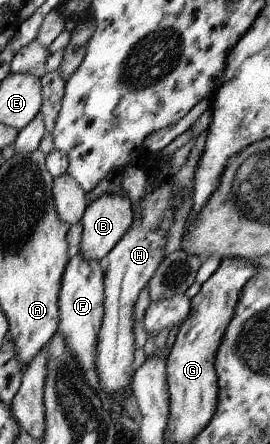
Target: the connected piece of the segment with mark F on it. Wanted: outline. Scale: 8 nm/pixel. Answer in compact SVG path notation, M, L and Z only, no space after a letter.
M77 253L71 262L67 263L66 273L63 275L62 292L59 294L59 312L61 320L59 330L67 345L79 360L83 368L85 379L103 400L111 399L99 390L99 376L95 370L95 359L98 353L99 331L102 329L103 314L106 312L106 273L97 259L87 259Z

